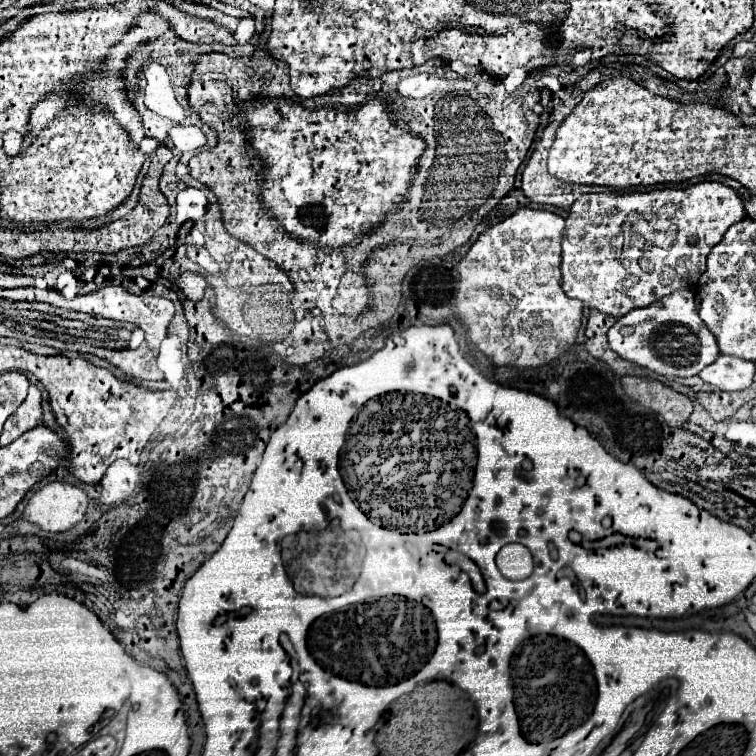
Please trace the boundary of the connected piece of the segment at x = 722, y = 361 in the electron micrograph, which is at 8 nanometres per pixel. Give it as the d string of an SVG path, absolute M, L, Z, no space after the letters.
M719 355L711 365L707 365L699 377L715 385L721 391L741 391L751 385L755 375L755 363L749 363L739 357L727 357Z

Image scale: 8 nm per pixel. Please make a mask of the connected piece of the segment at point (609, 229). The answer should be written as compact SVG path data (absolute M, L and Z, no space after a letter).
M701 181L689 189L655 189L633 193L595 193L577 199L565 219L563 237L563 291L603 315L623 317L633 309L647 307L679 289L693 289L705 271L705 261L725 231L745 219L745 209L737 193L715 181Z

